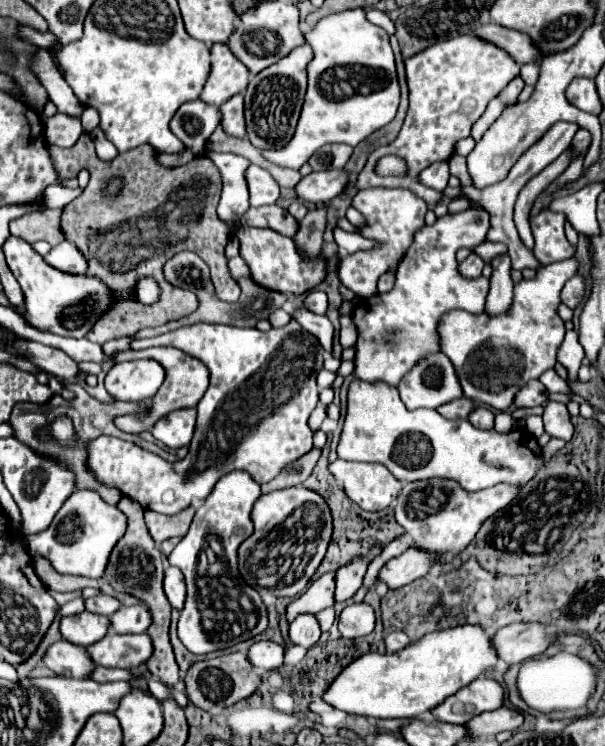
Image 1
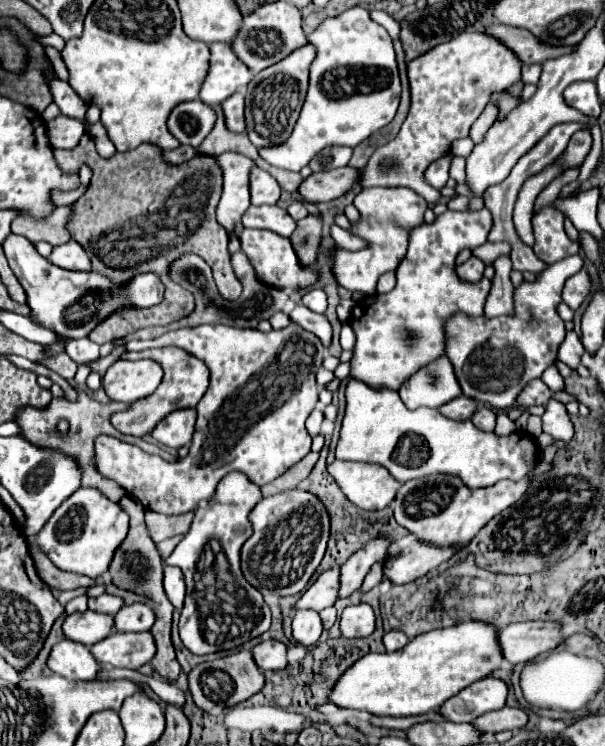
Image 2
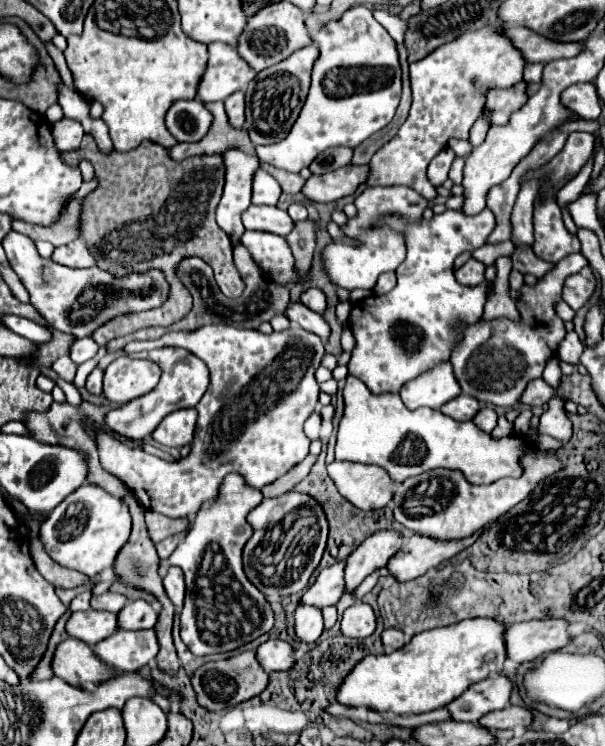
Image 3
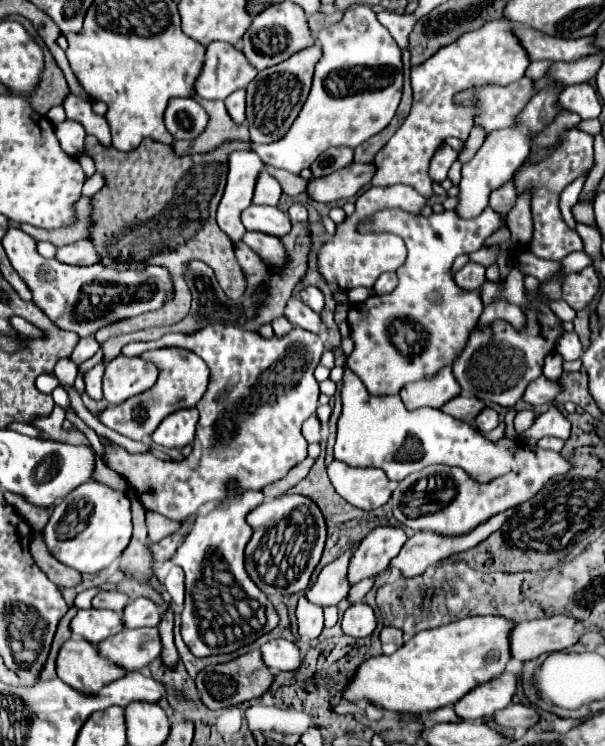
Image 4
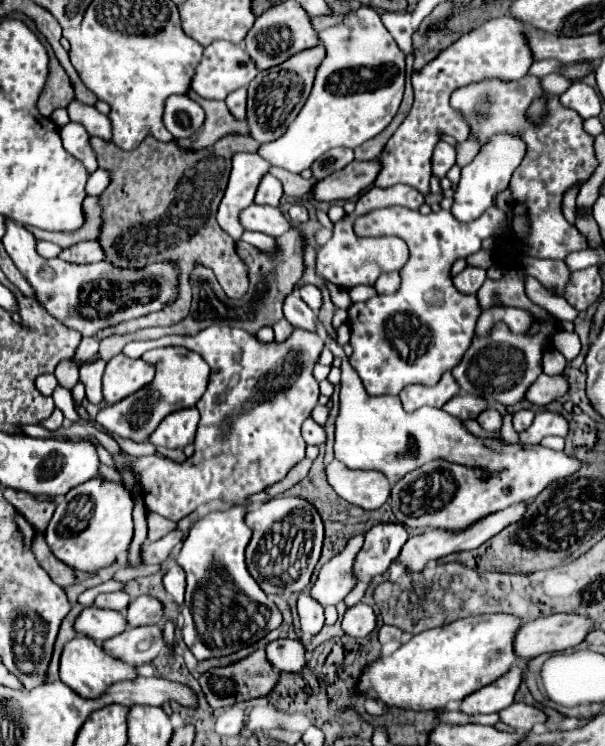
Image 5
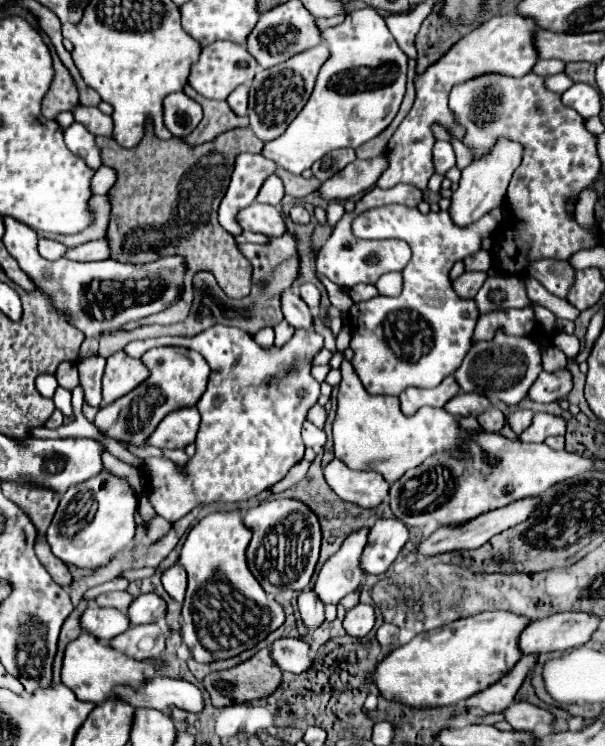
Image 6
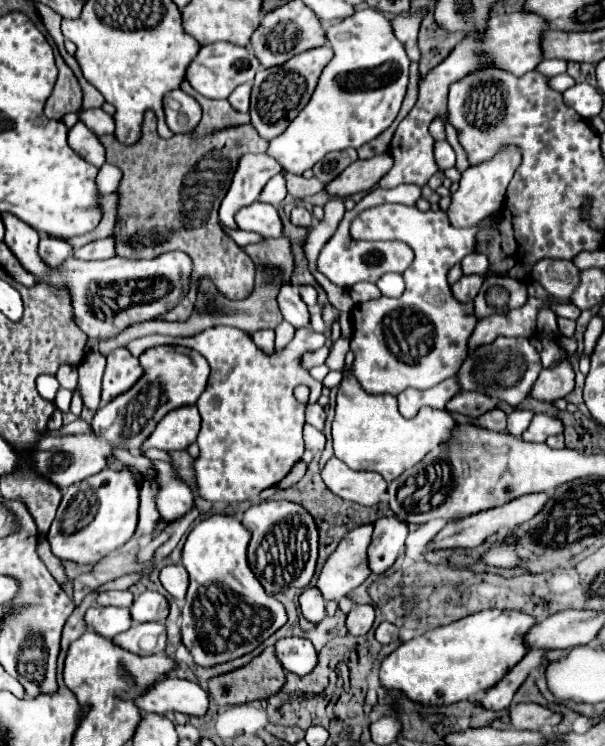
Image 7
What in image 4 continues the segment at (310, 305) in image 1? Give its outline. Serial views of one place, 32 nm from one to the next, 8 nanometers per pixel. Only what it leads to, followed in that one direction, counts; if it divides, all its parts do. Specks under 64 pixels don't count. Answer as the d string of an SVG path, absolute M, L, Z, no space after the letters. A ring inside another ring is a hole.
M314 286L304 288L304 290L300 292L300 298L302 298L302 302L308 304L314 312L322 312L322 308L324 308L324 294L322 294L318 288L314 288Z

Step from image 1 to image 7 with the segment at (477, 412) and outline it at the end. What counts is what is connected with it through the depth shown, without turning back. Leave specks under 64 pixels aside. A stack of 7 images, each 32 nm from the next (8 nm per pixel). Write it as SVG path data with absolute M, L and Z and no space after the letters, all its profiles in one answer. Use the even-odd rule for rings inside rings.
M492 408L490 412L484 412L480 418L478 418L478 424L482 428L488 428L488 430L496 430L496 432L502 432L506 428L506 414L498 408Z

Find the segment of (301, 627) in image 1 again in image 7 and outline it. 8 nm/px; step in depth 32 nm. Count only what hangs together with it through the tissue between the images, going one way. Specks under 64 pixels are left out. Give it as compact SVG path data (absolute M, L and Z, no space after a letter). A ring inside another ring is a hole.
M306 588L306 590L300 594L298 604L300 604L302 616L304 616L310 624L320 624L320 620L326 618L324 600L322 600L322 596L320 596L320 592L318 592L316 588Z

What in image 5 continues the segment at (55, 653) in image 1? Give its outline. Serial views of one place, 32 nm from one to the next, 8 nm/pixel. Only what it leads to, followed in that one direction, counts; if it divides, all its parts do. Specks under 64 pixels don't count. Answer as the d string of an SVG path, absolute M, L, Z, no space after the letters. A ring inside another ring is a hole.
M76 636L70 642L66 642L60 656L60 680L80 696L88 696L88 698L98 698L112 682L134 678L136 674L138 674L136 668L112 658L102 650L100 644L96 644L86 636Z

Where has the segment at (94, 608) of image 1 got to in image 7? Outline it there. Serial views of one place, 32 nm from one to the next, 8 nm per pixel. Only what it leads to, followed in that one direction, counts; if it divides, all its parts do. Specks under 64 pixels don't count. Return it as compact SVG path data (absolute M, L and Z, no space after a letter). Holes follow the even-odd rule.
M128 590L124 592L104 592L98 596L100 606L118 606L118 608L130 608L132 606L132 594Z

